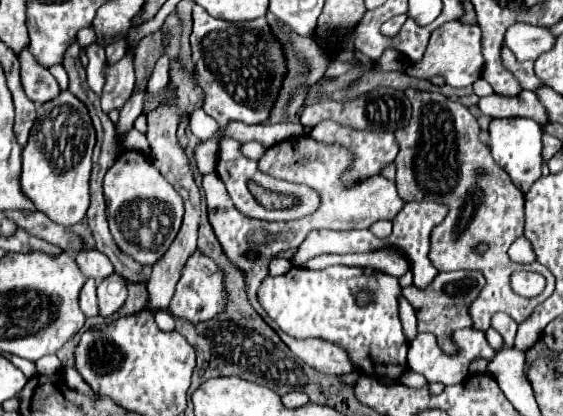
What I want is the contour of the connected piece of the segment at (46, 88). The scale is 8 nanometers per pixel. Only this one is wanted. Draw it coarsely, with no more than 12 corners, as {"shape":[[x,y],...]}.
{"shape":[[28,47],[20,59],[22,87],[30,101],[46,103],[60,87]]}

